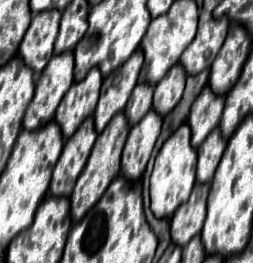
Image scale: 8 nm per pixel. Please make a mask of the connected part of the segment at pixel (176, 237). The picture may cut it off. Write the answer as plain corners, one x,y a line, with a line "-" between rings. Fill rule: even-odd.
196,183
190,199
174,211
170,219
170,231
172,231
172,241
176,245
184,247
190,241
190,237
202,231
204,217
206,217
208,191
210,191
210,183

